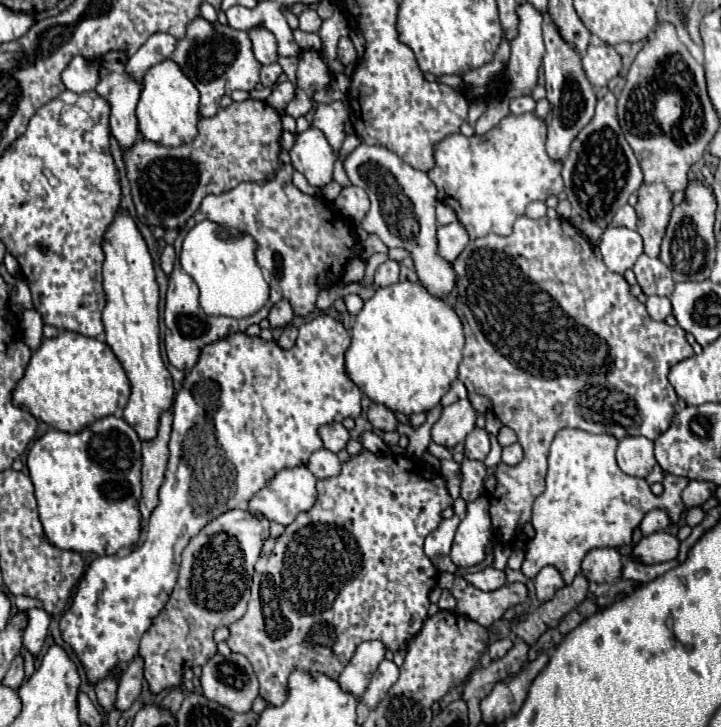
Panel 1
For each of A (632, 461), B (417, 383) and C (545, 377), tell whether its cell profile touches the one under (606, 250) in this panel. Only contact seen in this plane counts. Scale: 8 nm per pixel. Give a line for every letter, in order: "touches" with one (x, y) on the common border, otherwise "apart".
A: apart
B: apart
C: touches (605, 264)

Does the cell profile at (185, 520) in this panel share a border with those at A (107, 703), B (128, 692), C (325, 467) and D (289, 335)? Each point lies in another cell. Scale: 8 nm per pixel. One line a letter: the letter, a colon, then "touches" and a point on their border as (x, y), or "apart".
A: touches (107, 677)
B: touches (126, 665)
C: touches (311, 454)
D: touches (291, 346)

